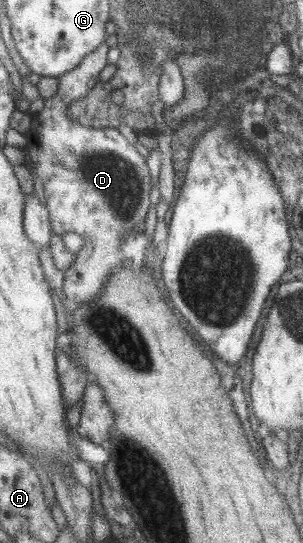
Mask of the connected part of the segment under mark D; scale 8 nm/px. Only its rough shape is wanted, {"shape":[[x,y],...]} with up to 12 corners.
{"shape":[[104,43],[36,113],[31,162],[54,233],[85,240],[65,272],[96,302],[152,204],[153,176],[118,129],[67,113],[109,65]]}

